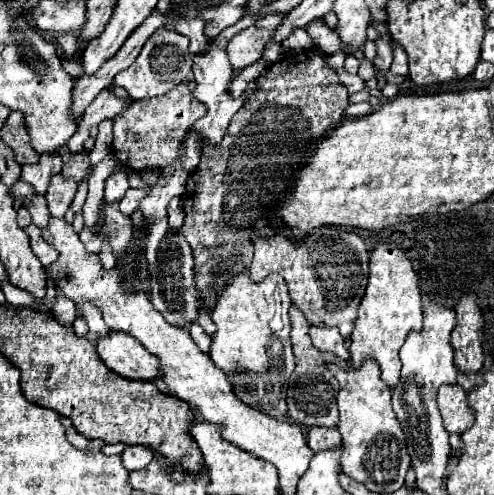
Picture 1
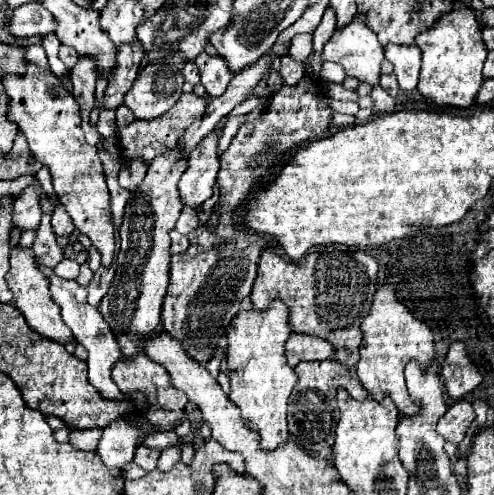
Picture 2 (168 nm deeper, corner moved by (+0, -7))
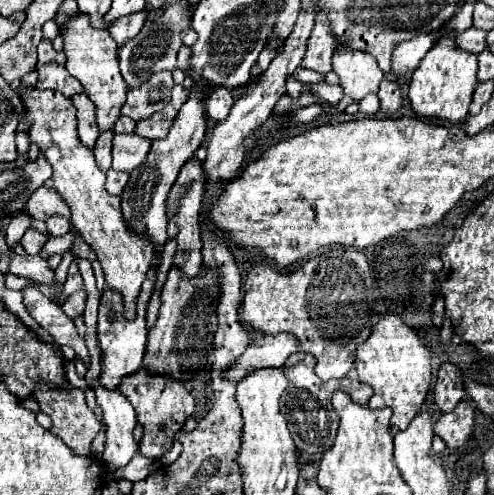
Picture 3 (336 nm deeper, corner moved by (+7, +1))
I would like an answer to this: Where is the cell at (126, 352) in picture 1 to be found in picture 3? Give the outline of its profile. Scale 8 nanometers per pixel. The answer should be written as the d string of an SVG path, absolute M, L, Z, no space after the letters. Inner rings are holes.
M145 368L129 376L125 384L121 384L121 394L131 400L131 406L135 408L137 422L143 426L143 438L139 442L139 452L147 458L159 458L163 456L177 436L177 432L183 428L185 420L193 414L195 402L193 396L185 390L183 382L179 380L167 380L167 376L149 376Z

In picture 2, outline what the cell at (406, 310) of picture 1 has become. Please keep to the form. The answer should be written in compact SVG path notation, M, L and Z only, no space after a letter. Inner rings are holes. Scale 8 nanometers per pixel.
M380 284L374 294L370 314L360 324L360 330L364 338L360 344L360 360L356 364L358 380L370 392L372 398L380 400L384 394L388 394L402 414L416 414L416 406L406 390L404 366L410 360L416 360L424 366L434 360L434 336L430 328L396 298L396 290L392 288L392 284Z

